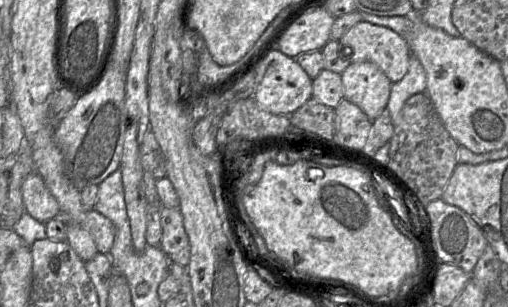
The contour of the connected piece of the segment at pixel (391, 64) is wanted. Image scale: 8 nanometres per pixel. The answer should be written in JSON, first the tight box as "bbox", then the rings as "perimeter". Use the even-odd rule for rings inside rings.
{"bbox":[339,21,410,82],"perimeter":[[[366,21],[350,28],[339,40],[341,55],[351,63],[368,61],[376,64],[392,82],[400,81],[408,72],[410,48],[405,37],[393,30]]]}

